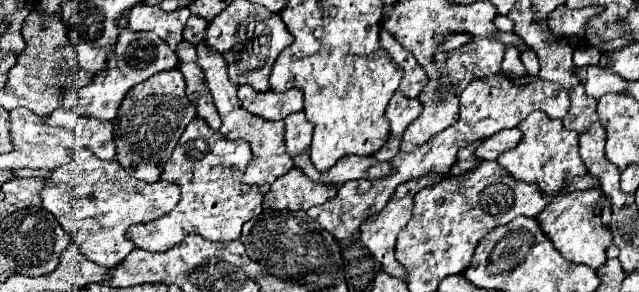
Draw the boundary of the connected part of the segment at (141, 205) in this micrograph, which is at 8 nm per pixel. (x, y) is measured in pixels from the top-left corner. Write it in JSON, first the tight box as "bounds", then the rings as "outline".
{"bounds":[41,147,179,267],"outline":[[[79,147],[71,151],[71,161],[47,177],[47,185],[41,191],[43,207],[55,215],[59,225],[69,233],[73,241],[83,247],[89,261],[115,267],[129,251],[135,249],[125,239],[125,231],[137,223],[149,223],[163,217],[179,203],[179,189],[173,183],[157,181],[149,185],[133,179],[117,161],[97,159],[89,149]]]}

